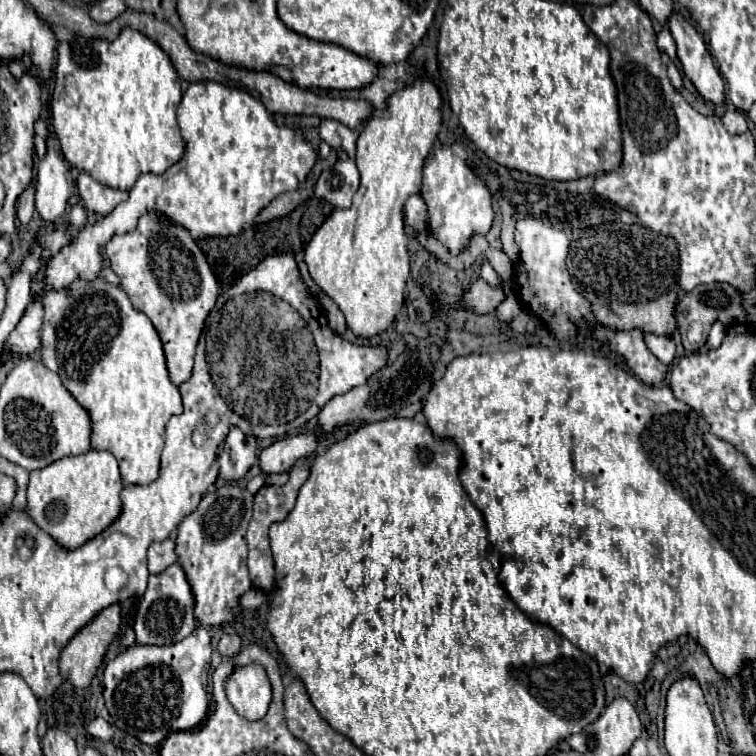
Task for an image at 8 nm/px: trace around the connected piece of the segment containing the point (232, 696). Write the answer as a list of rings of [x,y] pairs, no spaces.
[[[260,664],[236,668],[226,678],[226,696],[234,710],[246,720],[262,720],[269,707],[269,680]]]

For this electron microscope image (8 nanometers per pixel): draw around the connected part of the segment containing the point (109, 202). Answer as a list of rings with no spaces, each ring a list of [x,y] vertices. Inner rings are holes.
[[[80,172],[78,180],[76,180],[76,188],[80,192],[80,198],[84,202],[84,206],[100,216],[108,216],[120,202],[124,202],[128,198],[126,190],[116,190],[110,186],[104,186],[100,182],[96,182],[88,172]]]

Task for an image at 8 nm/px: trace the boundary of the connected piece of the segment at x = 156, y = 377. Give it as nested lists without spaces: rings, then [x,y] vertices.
[[[34,278],[31,284],[32,292],[40,292],[40,298],[42,298],[42,304],[44,304],[44,328],[42,328],[42,348],[40,348],[40,356],[42,356],[42,362],[54,370],[64,386],[68,388],[68,392],[88,410],[90,414],[90,420],[92,420],[92,448],[96,450],[108,450],[114,454],[114,458],[120,462],[120,474],[122,474],[122,480],[126,484],[150,484],[158,478],[158,468],[160,468],[160,452],[162,452],[162,446],[164,446],[164,428],[166,428],[166,422],[170,420],[170,416],[174,414],[182,414],[182,396],[180,396],[180,390],[176,384],[172,384],[170,380],[170,374],[168,374],[168,366],[166,366],[166,356],[164,356],[164,350],[162,350],[162,340],[158,336],[158,332],[154,330],[150,318],[146,318],[142,312],[136,312],[130,304],[130,300],[126,298],[126,294],[106,282],[104,278],[96,278],[96,280],[74,280],[68,288],[46,288],[46,284],[42,280]]]

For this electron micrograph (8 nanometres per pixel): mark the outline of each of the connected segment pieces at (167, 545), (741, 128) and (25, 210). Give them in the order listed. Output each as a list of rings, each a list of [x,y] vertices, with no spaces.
[[[166,538],[164,542],[160,544],[152,544],[150,550],[148,550],[148,570],[150,574],[160,574],[164,572],[170,564],[174,564],[178,560],[178,554],[176,554],[176,542],[174,538]]]
[[[730,110],[724,114],[724,126],[730,134],[744,134],[748,132],[748,122],[744,114],[738,114],[738,110]]]
[[[32,182],[18,198],[18,220],[28,224],[34,214],[34,196],[36,196],[36,182]]]

